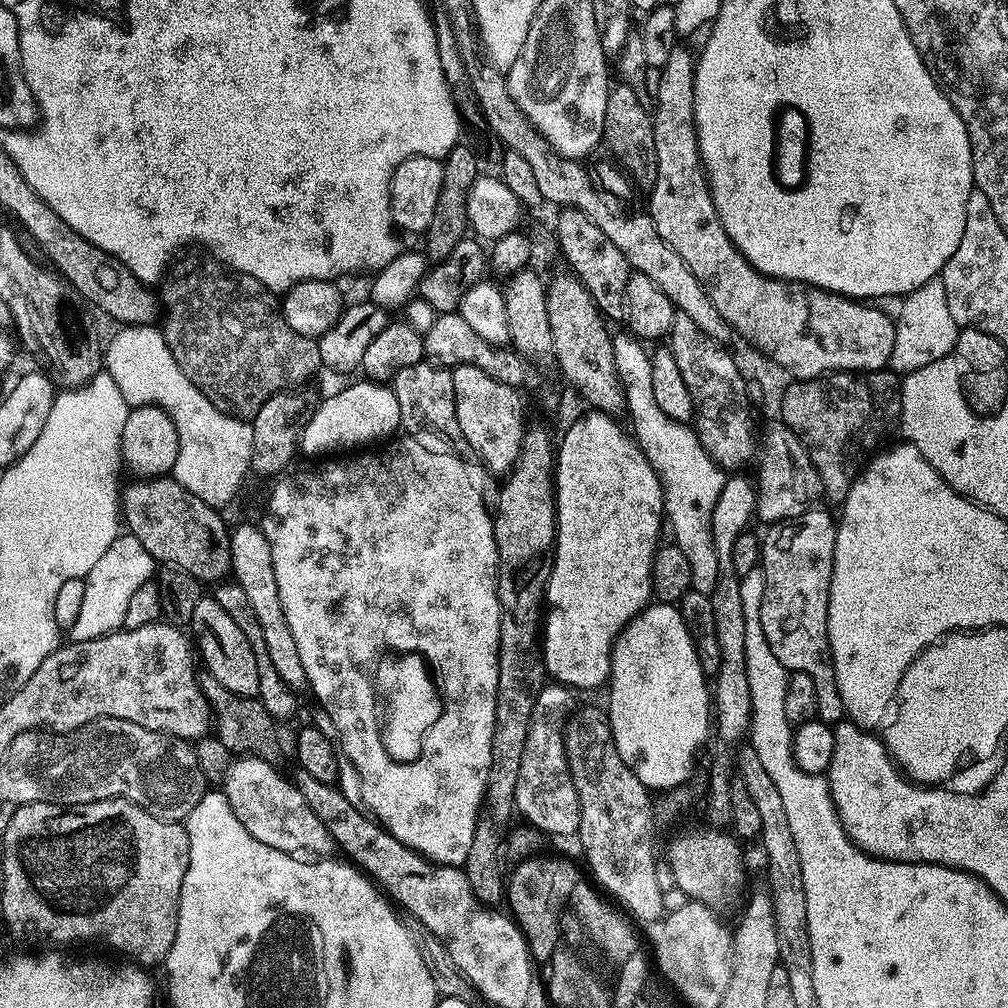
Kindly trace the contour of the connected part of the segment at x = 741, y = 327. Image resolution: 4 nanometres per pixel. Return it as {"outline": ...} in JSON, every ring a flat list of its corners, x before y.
{"outline":[[670,62,664,68,659,69,658,76,660,76,660,81,656,84,656,108,654,107,652,112,652,133,654,134,654,150,656,151,658,170,656,171,656,185,650,190,652,201,649,202,649,209,647,208,647,211,651,215,658,234,662,234,662,238,671,246,674,254,678,254,678,258,682,258,682,262,686,262,686,266,690,266,690,274,694,274,694,278,698,278,698,282,706,290,710,302,714,302,714,310,718,310,718,314,722,314,722,318,728,323,729,329,736,331,737,328,746,339,753,340,778,367,785,368,789,372,789,377,811,380,814,376,822,376,829,372,878,372,887,369,889,367,891,351,894,349,896,334,896,325,892,316,890,318,882,309,871,308,868,305,871,303,861,302,856,298,840,296,836,292,828,292,825,288,815,288,812,284,800,284,797,280,779,280,777,276,762,274,736,249,734,242,728,237,722,222,718,218,718,210,712,201,712,190,708,187,708,173,704,171,704,161,700,158,700,147,696,137,694,94,692,93,690,68,689,65,687,68,684,64,676,63]]}

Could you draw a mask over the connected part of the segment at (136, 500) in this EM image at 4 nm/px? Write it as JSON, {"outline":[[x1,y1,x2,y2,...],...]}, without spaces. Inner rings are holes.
{"outline":[[157,476,155,478,136,478,133,484,126,483,119,493,120,511,123,523,128,523,127,531,157,562,164,566,186,570,201,582,218,582,229,575,231,564,231,540,229,525,224,525,221,513,211,508,202,498,190,494,175,478]]}

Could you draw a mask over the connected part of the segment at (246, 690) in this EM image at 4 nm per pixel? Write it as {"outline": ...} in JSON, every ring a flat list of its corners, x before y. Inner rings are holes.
{"outline":[[201,595,198,606,194,606,190,632,194,637,199,659,200,656,204,659,203,667,214,678,218,678,223,688,236,696,258,697,258,662,254,658,254,650,242,626,238,626,234,618,230,618,230,614,226,614,226,610,222,610,222,606,218,606,218,602,211,595]]}

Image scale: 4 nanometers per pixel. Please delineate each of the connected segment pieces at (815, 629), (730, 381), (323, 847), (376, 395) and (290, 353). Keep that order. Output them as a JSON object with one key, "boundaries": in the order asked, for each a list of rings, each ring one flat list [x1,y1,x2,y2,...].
{"boundaries":[[[813,510,795,516,789,520,782,520,771,525,772,528,768,533,762,536,762,567,764,570,764,593,762,594,762,610,760,617,762,618,762,634,766,634,766,642,770,642,770,650,774,650,774,655,778,657,778,662,782,662,782,666,786,666,789,673,801,672,802,674,810,674,810,678,814,678,814,687,818,689,818,718,823,724,837,725,845,719,844,707,842,706,842,694,838,694,838,682,834,674,834,666,832,665,832,652,828,649,828,595,830,594,830,582,832,581,832,567,834,566,834,546,836,545,836,525,837,521,832,520,826,513,821,510]],[[677,314,670,333,671,340,676,372,696,411,696,435,717,466,725,470,739,469,736,467,746,463,752,454,752,426,748,422,750,405,744,393,745,377,740,376,731,354,724,349,725,345,698,330,692,319]],[[244,754,228,765,222,791,241,829,257,838,258,842,283,852,302,854,306,851,313,856,333,853,336,847,325,824,307,805,295,783,291,779,286,780,269,762,265,757]],[[360,378,357,384,352,384,325,400,323,397,317,403,316,412,300,436,299,451,303,455,305,452,308,456,324,456,327,452,344,452,347,448,360,450,375,445,372,444,375,440,387,441,393,435,391,432,400,427,398,398,392,393,391,387,368,378]],[[196,251,200,252,177,255,167,265,166,275,158,285,158,304,162,309,162,320,163,316,165,320,162,331,166,346,186,378,218,410,237,418,254,417,275,392,303,385,316,371,321,371,319,343,311,336,290,330,278,311,277,297,262,286,258,278,236,272,207,251]]]}

